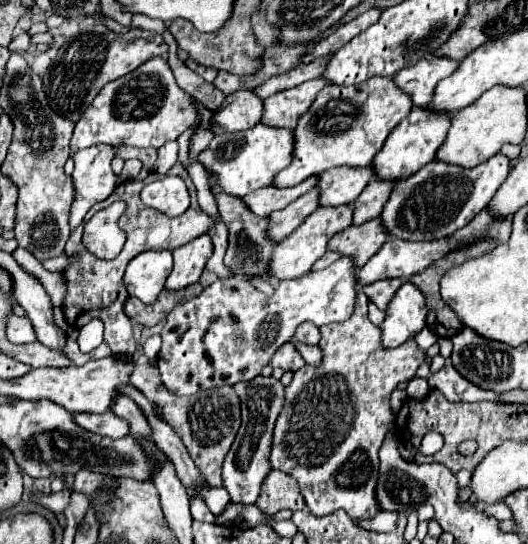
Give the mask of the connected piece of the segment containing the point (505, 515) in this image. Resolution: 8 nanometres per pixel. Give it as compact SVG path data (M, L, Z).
M473 499L473 501L476 503L476 508L478 511L484 511L484 513L488 513L488 515L496 517L499 521L512 519L512 511L510 511L510 507L508 507L506 503L488 505L476 499Z

